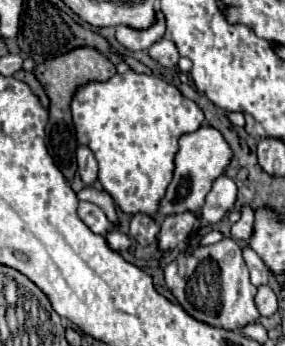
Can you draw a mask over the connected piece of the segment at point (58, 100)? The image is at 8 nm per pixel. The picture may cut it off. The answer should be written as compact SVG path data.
M82 47L82 49L74 49L66 55L54 57L42 65L38 65L34 69L36 79L42 83L48 99L50 99L50 121L46 127L46 147L50 157L54 159L56 167L62 171L66 181L72 181L76 175L76 133L74 133L74 125L72 125L72 115L70 115L70 103L76 95L76 91L80 87L84 87L86 83L92 81L106 81L110 77L116 75L114 65L96 49L90 47Z

